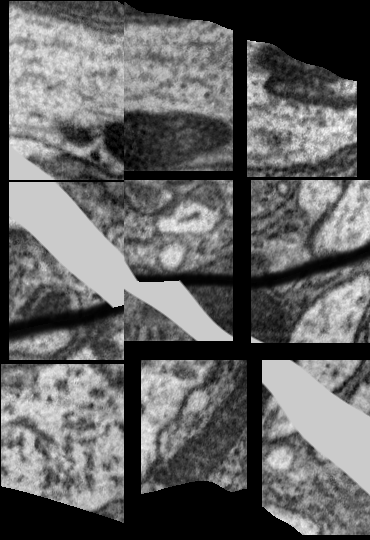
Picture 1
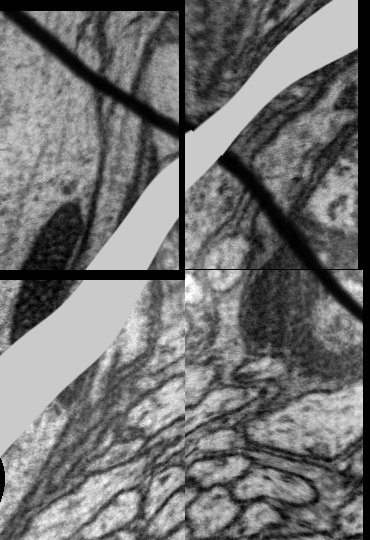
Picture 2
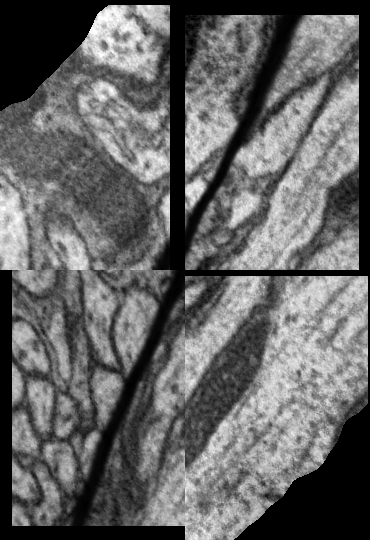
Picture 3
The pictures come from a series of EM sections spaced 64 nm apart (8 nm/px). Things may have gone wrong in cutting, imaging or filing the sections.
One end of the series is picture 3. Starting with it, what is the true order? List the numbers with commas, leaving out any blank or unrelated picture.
3, 2, 1

